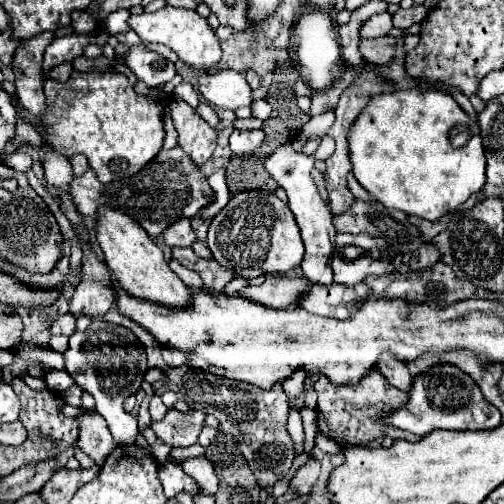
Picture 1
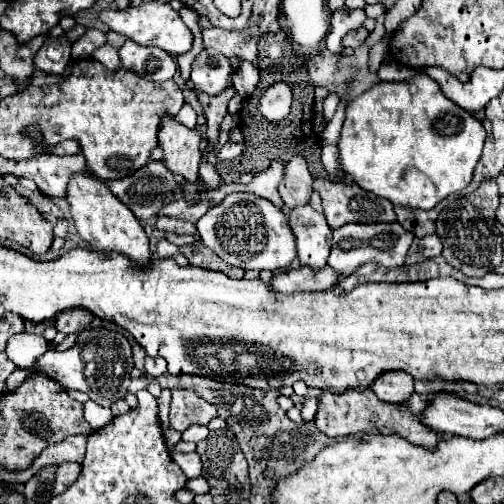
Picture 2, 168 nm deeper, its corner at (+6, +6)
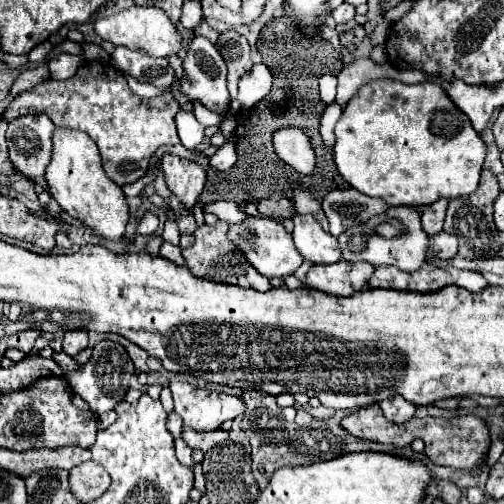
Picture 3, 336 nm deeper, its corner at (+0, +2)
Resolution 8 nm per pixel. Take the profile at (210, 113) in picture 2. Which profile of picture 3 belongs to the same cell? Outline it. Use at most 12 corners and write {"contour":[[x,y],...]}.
{"contour":[[236,30],[220,34],[216,48],[227,58],[230,97],[240,74],[252,68],[250,46]]}

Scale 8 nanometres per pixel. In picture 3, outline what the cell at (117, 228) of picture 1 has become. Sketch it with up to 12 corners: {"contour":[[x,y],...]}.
{"contour":[[54,132],[50,194],[94,236],[124,238],[130,210],[96,144]]}

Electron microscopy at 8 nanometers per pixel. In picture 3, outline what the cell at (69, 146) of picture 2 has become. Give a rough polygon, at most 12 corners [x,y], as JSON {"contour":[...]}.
{"contour":[[48,116],[12,120],[10,160],[22,174],[44,176],[56,126]]}

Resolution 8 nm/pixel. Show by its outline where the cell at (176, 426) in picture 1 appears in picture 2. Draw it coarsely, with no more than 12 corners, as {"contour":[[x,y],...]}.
{"contour":[[172,388],[170,426],[178,432],[216,418],[216,406]]}

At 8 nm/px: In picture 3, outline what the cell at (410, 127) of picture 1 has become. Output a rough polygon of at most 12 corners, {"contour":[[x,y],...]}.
{"contour":[[378,78],[336,124],[388,206],[478,188],[486,144],[438,84]]}

